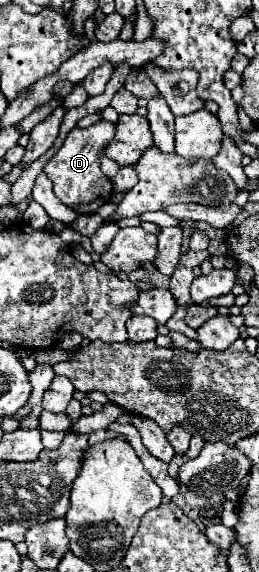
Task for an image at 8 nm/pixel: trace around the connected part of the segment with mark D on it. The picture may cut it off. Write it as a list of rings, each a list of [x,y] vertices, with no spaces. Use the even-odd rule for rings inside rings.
[[[101,119],[99,123],[93,123],[85,129],[71,129],[67,139],[63,141],[57,155],[51,157],[51,161],[45,165],[47,177],[53,181],[53,191],[67,207],[81,213],[97,213],[99,207],[109,203],[113,195],[113,183],[109,177],[101,171],[101,155],[105,155],[107,145],[115,137],[115,123]]]

